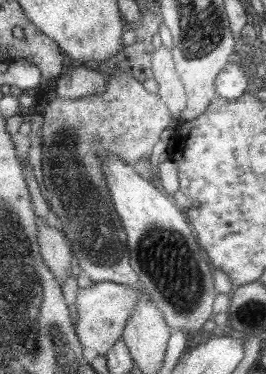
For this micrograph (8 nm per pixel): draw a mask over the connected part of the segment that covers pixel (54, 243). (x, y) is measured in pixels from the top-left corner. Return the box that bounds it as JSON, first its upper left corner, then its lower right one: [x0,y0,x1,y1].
[36,216,72,287]

